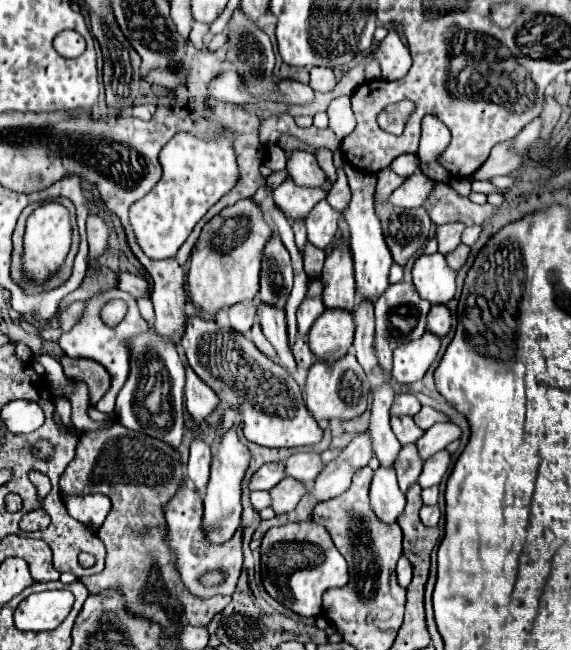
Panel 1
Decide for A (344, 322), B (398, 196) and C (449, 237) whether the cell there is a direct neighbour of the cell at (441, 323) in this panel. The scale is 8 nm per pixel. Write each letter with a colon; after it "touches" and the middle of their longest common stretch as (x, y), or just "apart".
A: apart
B: apart
C: apart

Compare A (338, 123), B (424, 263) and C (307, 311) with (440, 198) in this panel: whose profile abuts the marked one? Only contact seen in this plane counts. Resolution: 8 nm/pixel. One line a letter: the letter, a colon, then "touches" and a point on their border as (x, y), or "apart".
A: apart
B: apart
C: apart

